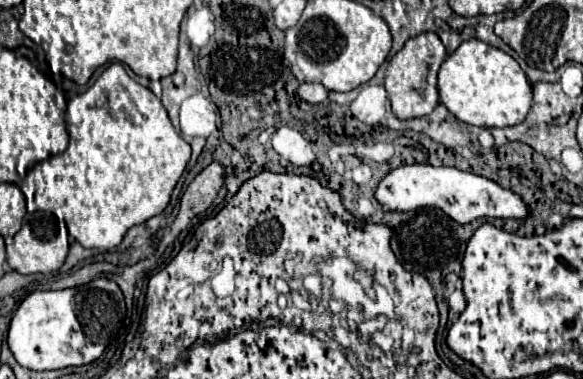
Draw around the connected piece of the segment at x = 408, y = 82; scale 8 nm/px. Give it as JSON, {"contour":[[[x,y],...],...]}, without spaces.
{"contour":[[[420,33],[406,41],[406,45],[388,61],[384,87],[392,103],[392,111],[398,119],[414,119],[428,115],[438,103],[436,73],[446,59],[446,49],[436,33]]]}

